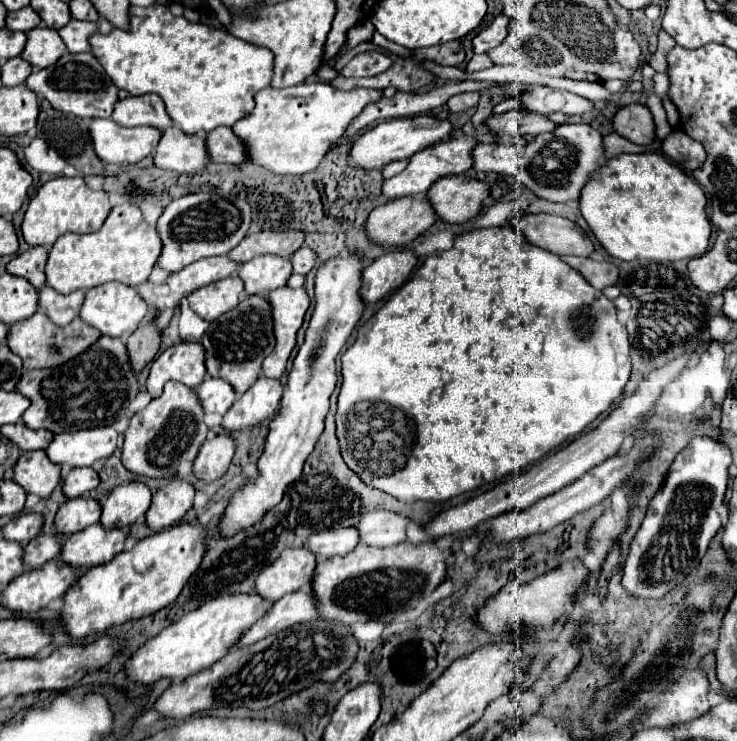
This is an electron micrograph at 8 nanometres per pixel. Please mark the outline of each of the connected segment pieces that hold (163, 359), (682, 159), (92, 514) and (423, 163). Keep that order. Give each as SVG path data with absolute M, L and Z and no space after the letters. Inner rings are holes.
M178 342L152 362L146 388L152 396L162 394L162 386L168 380L178 380L190 388L196 388L206 376L204 346L200 342Z
M676 130L664 138L662 152L668 158L672 158L682 170L690 170L690 172L700 168L706 160L704 146L698 140L684 134L682 130Z
M94 498L66 500L56 514L56 528L60 534L70 536L74 532L84 530L90 524L96 524L102 516L102 506Z
M460 136L460 138L450 138L446 142L438 142L432 148L426 148L418 154L414 154L406 166L406 170L402 170L400 174L388 178L382 186L382 194L388 196L390 200L406 196L406 194L418 194L418 192L426 192L438 178L444 176L452 176L452 174L464 174L468 170L472 170L472 152L478 146L478 140L472 136Z

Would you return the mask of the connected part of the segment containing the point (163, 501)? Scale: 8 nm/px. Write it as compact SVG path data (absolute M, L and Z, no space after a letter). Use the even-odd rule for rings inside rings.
M180 478L172 480L154 494L152 506L146 512L146 524L154 532L178 524L184 518L184 514L192 508L192 500L194 486Z

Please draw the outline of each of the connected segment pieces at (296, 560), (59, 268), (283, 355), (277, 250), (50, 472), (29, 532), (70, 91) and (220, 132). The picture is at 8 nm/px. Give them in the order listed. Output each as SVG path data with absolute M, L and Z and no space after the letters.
M290 548L256 578L256 592L266 600L280 600L288 592L296 592L312 582L316 556L308 548Z
M126 202L110 210L110 216L98 232L60 236L48 254L46 280L62 294L70 294L72 290L90 290L112 280L138 286L150 276L160 252L162 242L156 228L144 220L138 204Z
M278 288L268 294L268 300L272 304L272 316L274 316L274 336L276 346L274 352L264 360L262 370L268 378L280 378L286 370L286 362L290 358L290 352L296 346L296 332L302 326L304 314L310 306L310 298L306 288Z
M262 230L258 234L246 236L232 252L230 258L244 264L260 254L290 256L304 244L304 230Z
M44 450L24 452L14 466L14 482L18 482L28 494L38 494L48 498L52 490L60 484L62 466L48 462Z
M22 512L2 528L2 536L6 540L28 544L32 538L36 538L42 532L42 526L44 526L44 516L42 514Z
M66 52L56 64L32 72L26 80L26 86L32 92L42 94L56 110L64 114L74 114L80 118L110 118L114 104L118 102L118 88L112 84L112 78L106 76L102 64L90 52L72 54Z
M220 126L220 128L212 130L206 136L206 144L208 144L208 154L214 162L242 164L242 162L250 160L246 144L240 138L236 138L232 128L228 128L228 126Z

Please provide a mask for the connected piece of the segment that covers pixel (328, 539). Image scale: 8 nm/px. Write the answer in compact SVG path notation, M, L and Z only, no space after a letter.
M356 526L348 528L336 528L326 532L316 532L308 538L308 548L318 556L318 560L326 560L330 556L344 556L352 552L360 542L360 534L356 532Z

